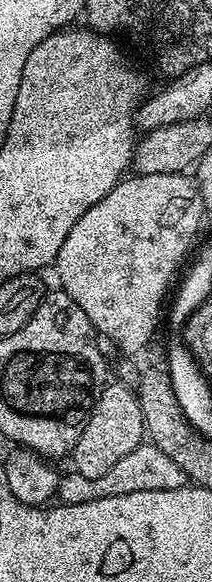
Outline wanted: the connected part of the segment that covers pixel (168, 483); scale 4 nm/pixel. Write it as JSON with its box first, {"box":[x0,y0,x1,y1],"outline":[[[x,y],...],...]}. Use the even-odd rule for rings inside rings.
{"box":[55,441,186,505],"outline":[[[141,441],[126,457],[121,457],[102,477],[82,477],[74,469],[60,475],[60,484],[56,486],[55,498],[66,505],[86,505],[86,501],[98,501],[102,497],[123,497],[125,493],[146,493],[150,489],[178,489],[185,486],[186,477],[162,449],[153,443]]]}

